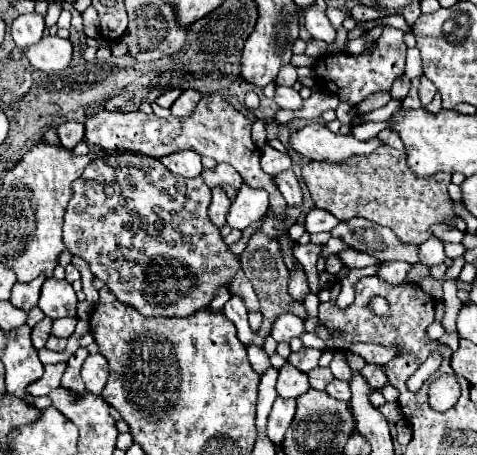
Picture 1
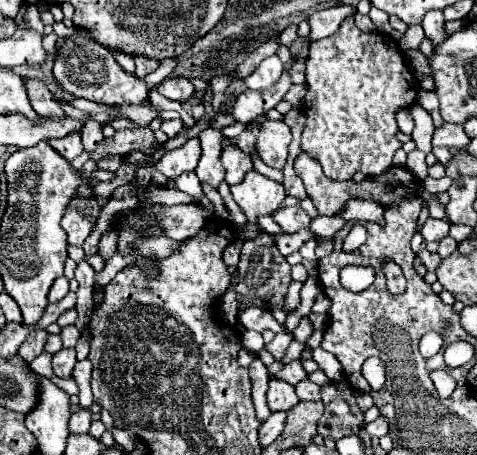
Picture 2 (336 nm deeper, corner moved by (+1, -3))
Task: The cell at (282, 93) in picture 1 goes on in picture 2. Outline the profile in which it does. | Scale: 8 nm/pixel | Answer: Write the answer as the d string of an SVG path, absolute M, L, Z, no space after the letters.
M269 56L265 58L259 68L245 80L245 84L251 90L259 90L259 88L267 88L271 84L275 84L275 80L279 80L283 70L283 62L279 60L279 56Z

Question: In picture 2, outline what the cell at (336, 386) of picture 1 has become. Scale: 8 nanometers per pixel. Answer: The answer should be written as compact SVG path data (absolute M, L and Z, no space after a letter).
M301 380L295 386L295 392L297 392L299 400L321 400L321 386L313 384L309 380Z

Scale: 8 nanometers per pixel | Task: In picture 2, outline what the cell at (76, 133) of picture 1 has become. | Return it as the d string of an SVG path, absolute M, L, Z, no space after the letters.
M25 78L25 88L27 88L33 110L39 116L63 116L65 114L45 82L37 78Z

